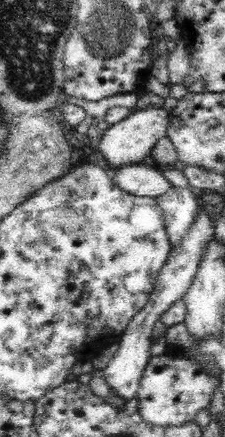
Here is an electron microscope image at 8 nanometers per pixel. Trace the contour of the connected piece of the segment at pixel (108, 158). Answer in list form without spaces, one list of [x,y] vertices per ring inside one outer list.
[[[169,105],[148,106],[146,109],[134,108],[122,121],[112,124],[110,128],[101,133],[101,140],[97,148],[102,153],[106,164],[109,164],[109,170],[149,162],[148,157],[155,143],[161,137],[166,136],[170,117]]]

